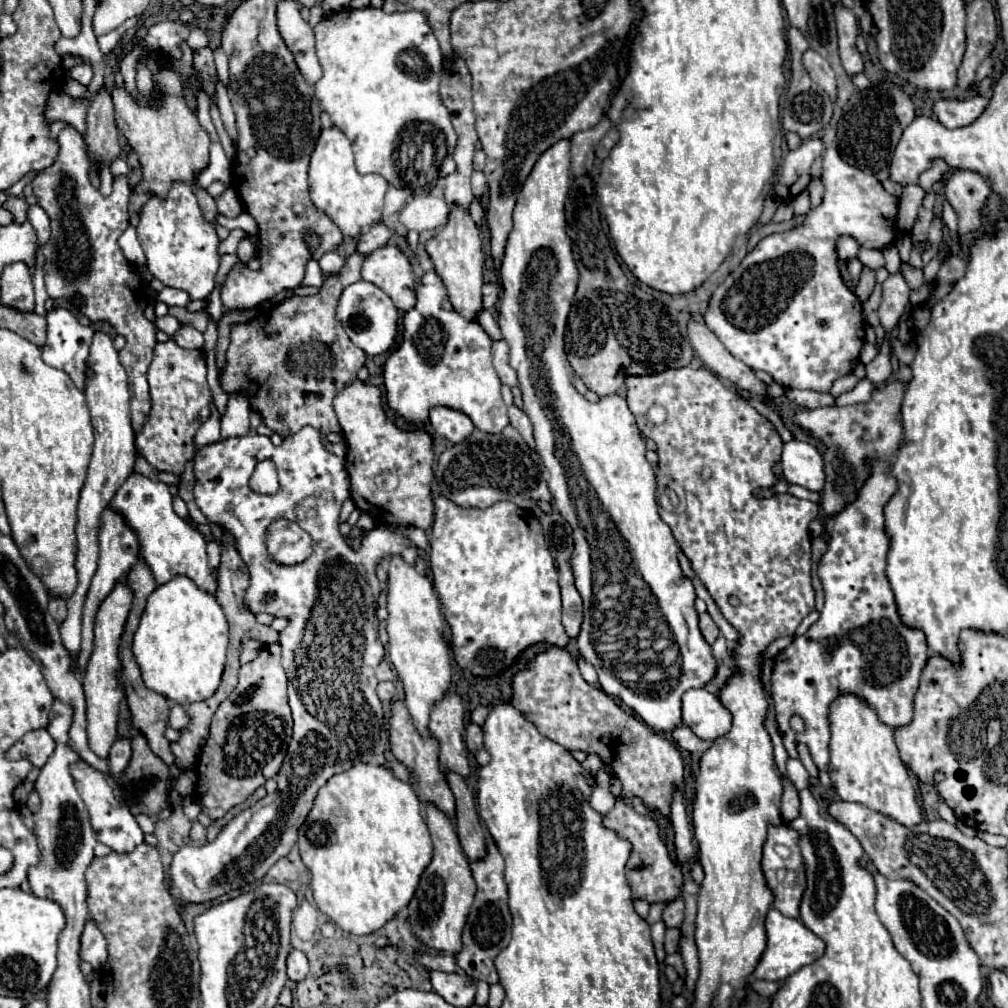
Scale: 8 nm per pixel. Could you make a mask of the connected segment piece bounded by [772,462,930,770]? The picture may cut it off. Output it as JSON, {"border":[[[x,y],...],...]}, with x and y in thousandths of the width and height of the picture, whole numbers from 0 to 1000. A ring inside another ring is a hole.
{"border":[[[879,458],[867,460],[867,468],[863,476],[859,476],[859,484],[855,484],[851,496],[843,500],[839,508],[819,518],[823,538],[821,548],[812,560],[812,571],[817,583],[817,603],[812,617],[774,647],[766,669],[766,696],[782,750],[792,752],[790,738],[798,736],[813,764],[821,764],[823,696],[833,687],[847,687],[885,722],[901,718],[913,667],[923,651],[915,627],[899,623],[891,615],[887,587],[877,567],[881,532],[877,528],[875,504],[889,486],[889,476],[881,472],[881,466],[883,462]],[[786,708],[798,712],[800,724],[796,728],[784,722]]]}

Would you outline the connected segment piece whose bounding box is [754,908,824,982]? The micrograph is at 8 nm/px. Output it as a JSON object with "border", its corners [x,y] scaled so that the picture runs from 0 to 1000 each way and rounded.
{"border":[[[764,901],[760,907],[760,942],[748,960],[748,970],[774,974],[784,966],[788,966],[792,960],[806,956],[810,950],[815,948],[815,944],[817,944],[815,933],[810,927],[806,927],[794,913],[782,911],[774,907],[770,901]]]}

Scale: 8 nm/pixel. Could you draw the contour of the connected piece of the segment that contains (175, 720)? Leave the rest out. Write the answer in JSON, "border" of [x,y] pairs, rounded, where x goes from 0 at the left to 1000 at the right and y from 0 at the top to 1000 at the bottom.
{"border":[[[171,700],[169,702],[169,712],[167,712],[167,720],[171,720],[171,722],[175,722],[175,724],[181,724],[183,720],[185,720],[185,714],[187,714],[187,710],[185,710],[185,704],[181,702],[181,700]]]}

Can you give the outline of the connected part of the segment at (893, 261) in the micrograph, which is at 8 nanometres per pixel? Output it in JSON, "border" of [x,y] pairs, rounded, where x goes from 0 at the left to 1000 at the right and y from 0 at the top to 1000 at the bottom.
{"border":[[[884,243],[883,246],[877,248],[877,256],[879,256],[879,268],[883,272],[887,272],[891,268],[891,262],[893,262],[893,255],[891,247],[888,243]]]}

